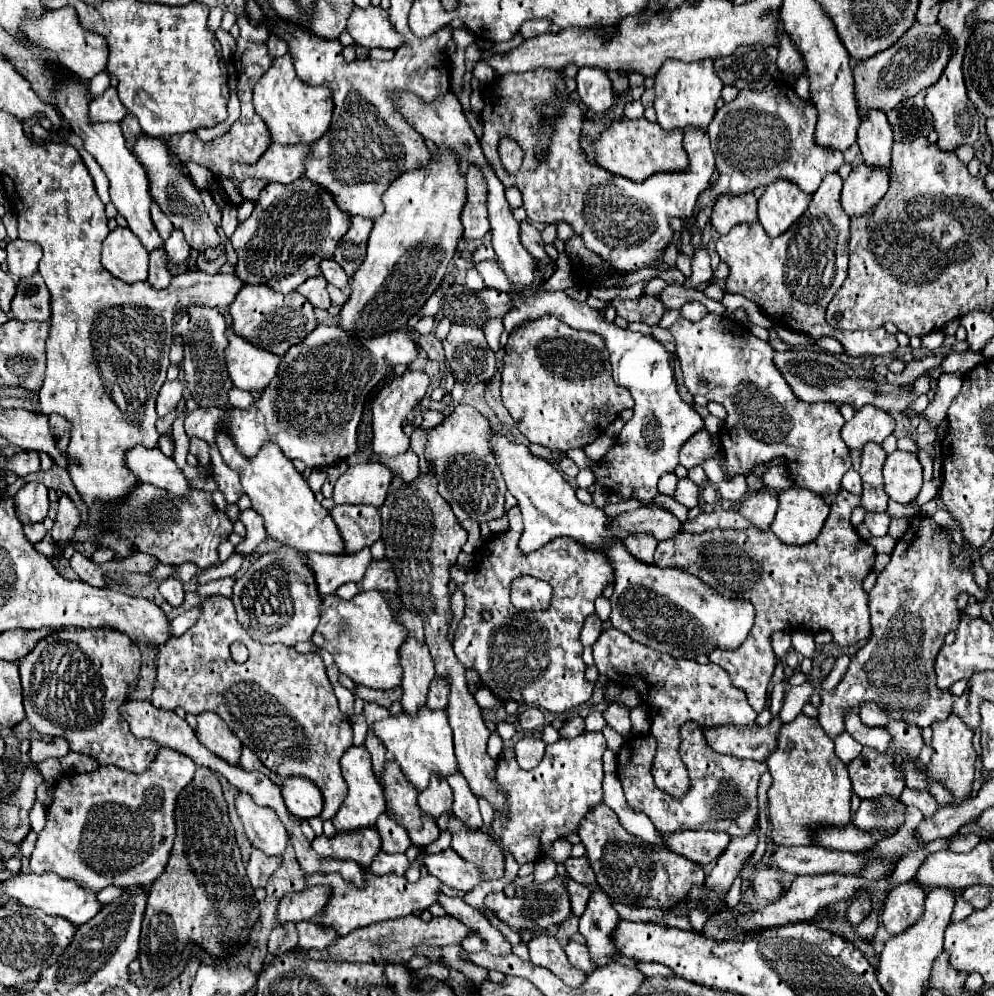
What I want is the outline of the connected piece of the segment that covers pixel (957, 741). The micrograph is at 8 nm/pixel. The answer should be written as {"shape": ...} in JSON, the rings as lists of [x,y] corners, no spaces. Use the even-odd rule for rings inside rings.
{"shape":[[[951,714],[949,720],[945,720],[945,722],[935,722],[931,728],[933,728],[933,742],[931,742],[933,756],[931,756],[929,764],[925,766],[927,782],[943,784],[953,794],[951,806],[959,806],[959,804],[963,804],[971,796],[971,790],[973,790],[975,758],[977,758],[977,754],[973,750],[973,744],[971,744],[973,732],[955,714]]]}

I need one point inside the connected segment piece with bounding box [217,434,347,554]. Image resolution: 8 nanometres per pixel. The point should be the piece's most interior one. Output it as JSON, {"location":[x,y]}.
{"location":[292,516]}

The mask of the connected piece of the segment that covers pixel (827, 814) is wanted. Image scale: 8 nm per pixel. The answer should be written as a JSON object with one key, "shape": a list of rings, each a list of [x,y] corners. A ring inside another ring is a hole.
{"shape":[[[801,712],[793,722],[783,724],[781,730],[779,730],[779,736],[777,736],[777,746],[775,746],[773,754],[767,758],[767,766],[769,766],[769,774],[773,776],[773,784],[771,784],[769,792],[767,792],[769,794],[769,820],[771,820],[771,826],[773,826],[771,828],[773,844],[777,844],[777,846],[801,846],[801,844],[811,846],[811,832],[813,832],[811,828],[817,828],[817,826],[809,826],[809,824],[847,824],[851,820],[851,812],[849,812],[849,808],[851,808],[851,780],[847,776],[847,766],[833,752],[833,740],[825,736],[825,732],[823,732],[817,718],[809,718],[809,716],[805,716]]]}

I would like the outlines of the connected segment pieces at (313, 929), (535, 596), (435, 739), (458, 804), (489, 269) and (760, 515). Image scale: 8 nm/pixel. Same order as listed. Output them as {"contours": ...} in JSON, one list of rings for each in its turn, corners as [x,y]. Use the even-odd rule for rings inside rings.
{"contours":[[[[299,922],[297,924],[299,932],[299,948],[303,950],[323,950],[335,944],[335,930],[333,928],[323,928],[317,926],[315,922]]],[[[521,576],[511,586],[513,606],[519,610],[543,610],[551,600],[551,586],[533,576]]],[[[423,706],[413,718],[407,712],[399,716],[389,716],[373,724],[373,734],[383,742],[383,746],[397,758],[407,780],[415,784],[417,790],[425,790],[431,774],[447,778],[457,770],[457,760],[453,752],[453,736],[447,722],[447,710],[429,710]]],[[[455,772],[455,776],[449,776],[447,782],[453,790],[453,808],[451,808],[453,816],[459,818],[469,828],[481,828],[483,820],[481,820],[479,804],[477,804],[475,794],[471,792],[467,780],[463,778],[463,774]]],[[[497,260],[479,262],[479,264],[477,264],[477,270],[479,270],[479,274],[483,276],[487,288],[495,288],[495,290],[507,292],[507,290],[511,290],[511,284],[509,284],[505,272],[503,272],[503,270],[499,268],[499,264],[495,264],[495,262],[497,262]]],[[[759,490],[757,494],[751,494],[741,502],[739,512],[753,526],[767,530],[775,518],[775,512],[777,512],[777,494],[773,494],[769,490]]]]}

